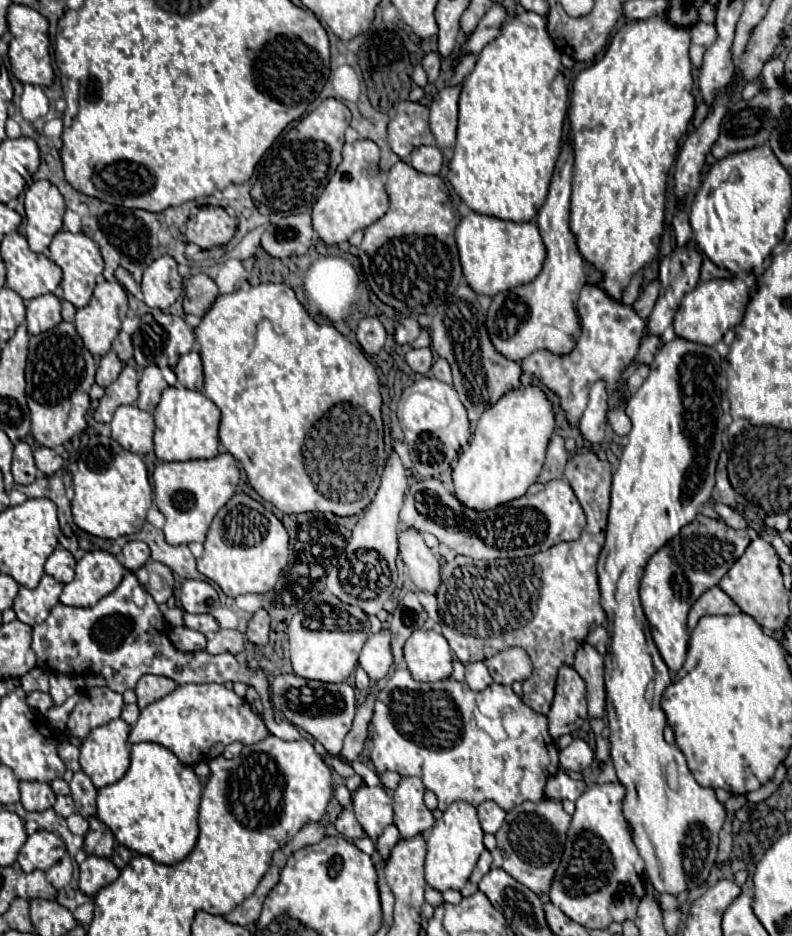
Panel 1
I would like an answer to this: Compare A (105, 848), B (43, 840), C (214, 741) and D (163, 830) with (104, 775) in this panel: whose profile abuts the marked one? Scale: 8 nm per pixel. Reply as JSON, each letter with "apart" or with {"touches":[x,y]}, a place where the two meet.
{"A":"apart","B":"apart","C":{"touches":[128,735]},"D":{"touches":[123,774]}}

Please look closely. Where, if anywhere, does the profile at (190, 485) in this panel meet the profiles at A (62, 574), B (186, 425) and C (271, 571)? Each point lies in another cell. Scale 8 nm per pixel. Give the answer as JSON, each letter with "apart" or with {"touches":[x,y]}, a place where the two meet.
{"A":"apart","B":{"touches":[188,459]},"C":{"touches":[216,513]}}

